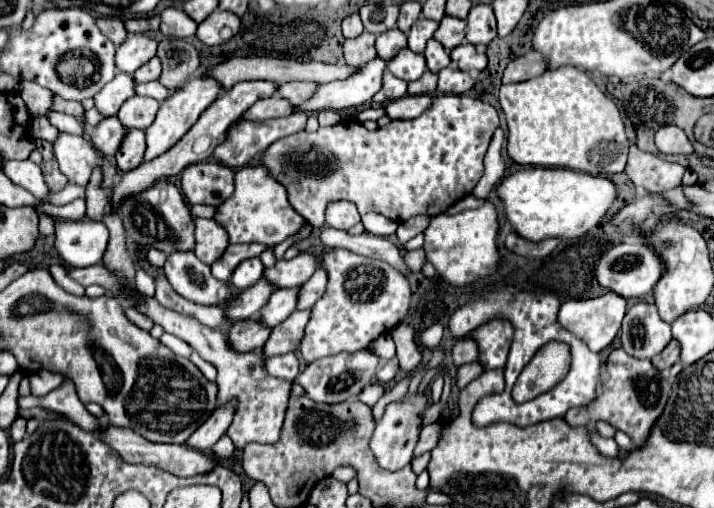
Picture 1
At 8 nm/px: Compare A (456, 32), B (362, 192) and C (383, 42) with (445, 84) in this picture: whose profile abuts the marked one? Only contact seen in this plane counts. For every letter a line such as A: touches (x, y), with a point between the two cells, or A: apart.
A: apart
B: touches (451, 94)
C: apart

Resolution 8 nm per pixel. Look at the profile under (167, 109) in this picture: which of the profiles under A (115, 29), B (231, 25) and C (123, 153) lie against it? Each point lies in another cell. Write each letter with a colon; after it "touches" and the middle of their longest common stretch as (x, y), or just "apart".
A: apart
B: apart
C: touches (145, 145)

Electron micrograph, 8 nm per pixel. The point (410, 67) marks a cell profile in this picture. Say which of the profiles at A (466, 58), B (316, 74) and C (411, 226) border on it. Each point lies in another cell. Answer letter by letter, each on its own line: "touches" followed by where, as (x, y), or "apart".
A: apart
B: apart
C: apart

